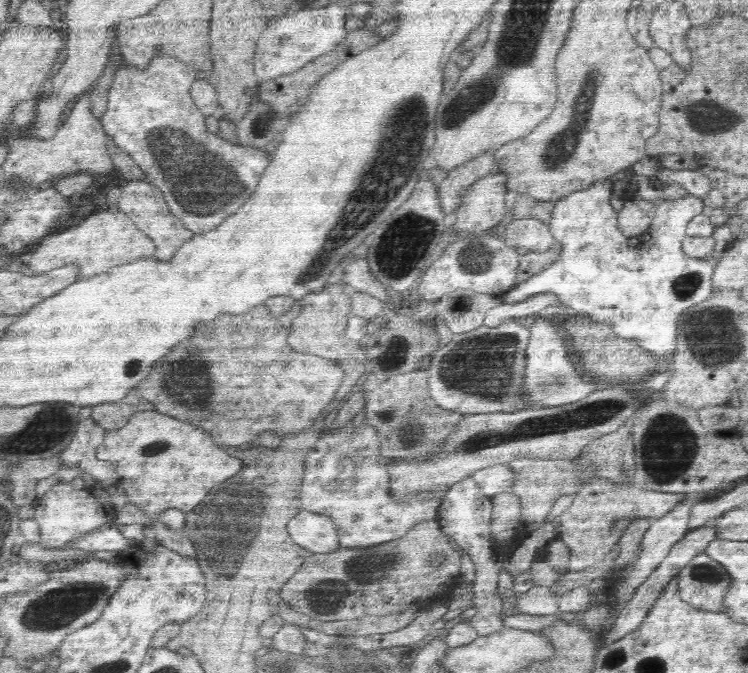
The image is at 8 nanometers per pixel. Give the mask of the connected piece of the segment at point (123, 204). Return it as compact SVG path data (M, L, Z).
M147 178L130 180L130 182L121 186L121 197L117 203L117 208L132 218L132 222L140 230L144 230L148 238L152 238L152 242L156 244L156 258L158 260L170 260L176 254L178 246L182 242L190 240L194 234L190 230L186 230L182 226L182 222L168 210L162 194L163 192L151 182L148 182Z

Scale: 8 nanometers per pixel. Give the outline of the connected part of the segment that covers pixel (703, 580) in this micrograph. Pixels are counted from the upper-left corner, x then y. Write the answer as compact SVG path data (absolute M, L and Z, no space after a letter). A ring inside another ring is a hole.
M705 552L685 564L675 579L679 595L695 609L723 612L723 600L731 580L724 567Z

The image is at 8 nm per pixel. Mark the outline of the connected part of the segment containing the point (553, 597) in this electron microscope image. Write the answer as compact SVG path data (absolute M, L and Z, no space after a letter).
M536 584L524 595L517 597L517 612L527 615L551 615L560 612L560 596L548 586Z

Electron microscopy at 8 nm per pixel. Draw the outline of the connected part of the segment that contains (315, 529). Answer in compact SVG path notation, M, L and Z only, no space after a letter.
M302 510L289 521L288 532L296 544L313 554L329 554L340 549L334 522L324 514Z

